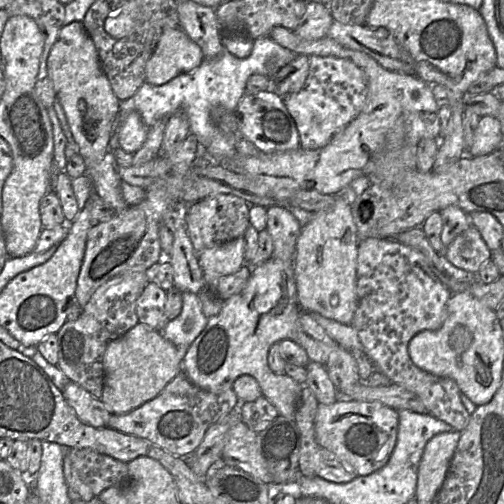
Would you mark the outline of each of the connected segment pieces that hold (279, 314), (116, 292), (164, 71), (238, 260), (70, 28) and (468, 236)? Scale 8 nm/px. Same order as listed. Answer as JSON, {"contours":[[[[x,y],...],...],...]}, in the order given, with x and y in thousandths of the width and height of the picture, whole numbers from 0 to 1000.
{"contours":[[[[540,508],[520,524],[502,530],[478,579],[444,595],[438,617],[413,631],[409,649],[375,688],[363,712],[363,738],[389,766],[417,776],[460,772],[462,758],[478,744],[502,746],[514,760],[520,784],[550,812],[554,823],[583,831],[601,766],[567,742],[546,742],[530,720],[530,706],[536,688],[562,673],[591,681],[595,619],[597,613],[589,601],[583,520]]],[[[288,538],[232,546],[210,558],[183,583],[155,633],[131,637],[115,655],[113,726],[137,756],[198,792],[206,766],[204,706],[214,681],[274,641],[270,597],[294,560]]],[[[353,56],[327,58],[290,123],[288,161],[327,167],[361,145],[385,139],[405,119],[397,91]]],[[[478,468],[397,498],[391,504],[403,542],[429,552],[466,542],[486,524],[484,492],[486,476]]],[[[147,42],[123,52],[93,117],[93,145],[171,335],[190,333],[218,294],[238,200],[200,135],[187,83],[163,44]]],[[[935,446],[881,492],[877,506],[903,530],[946,546],[976,500],[948,454]]]]}

